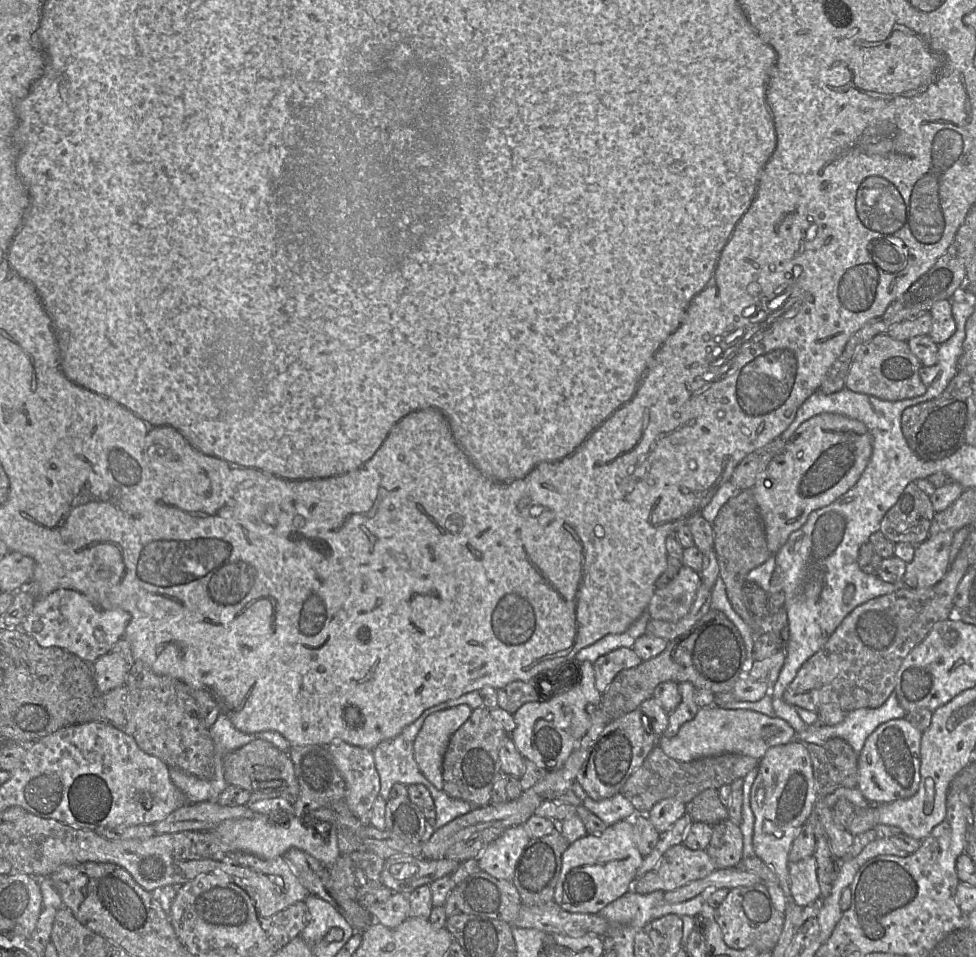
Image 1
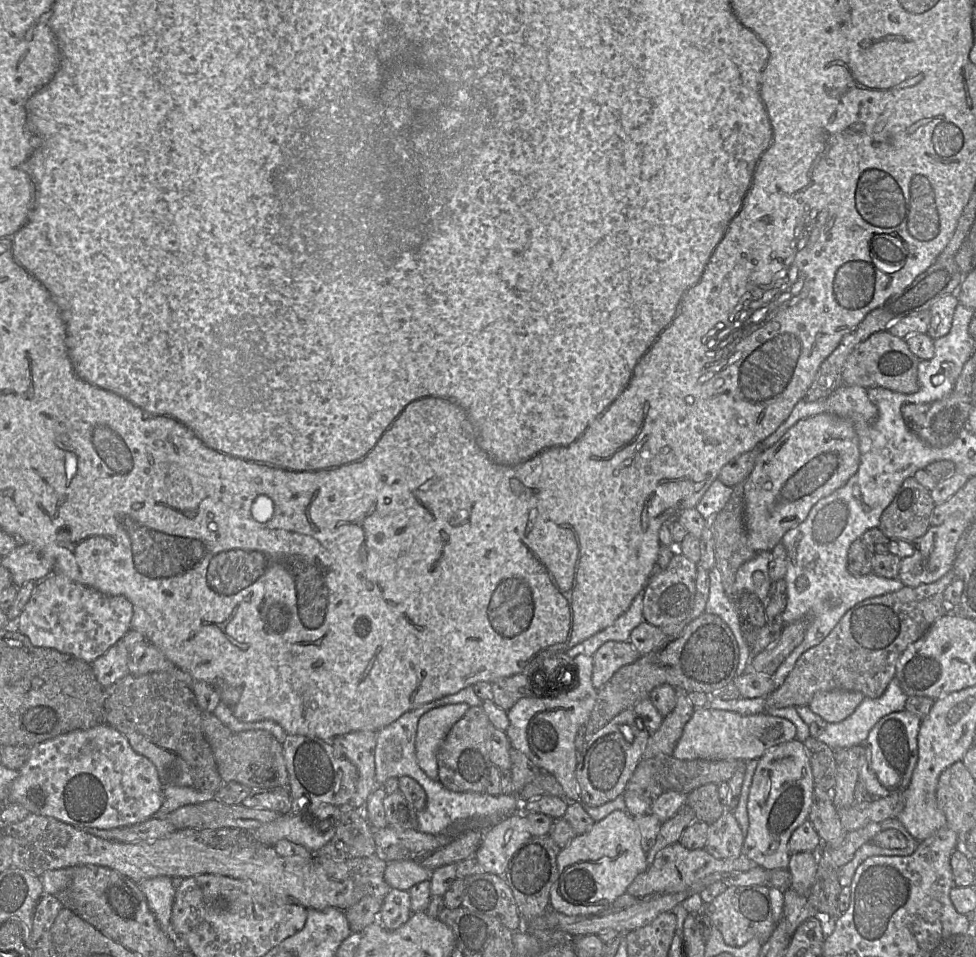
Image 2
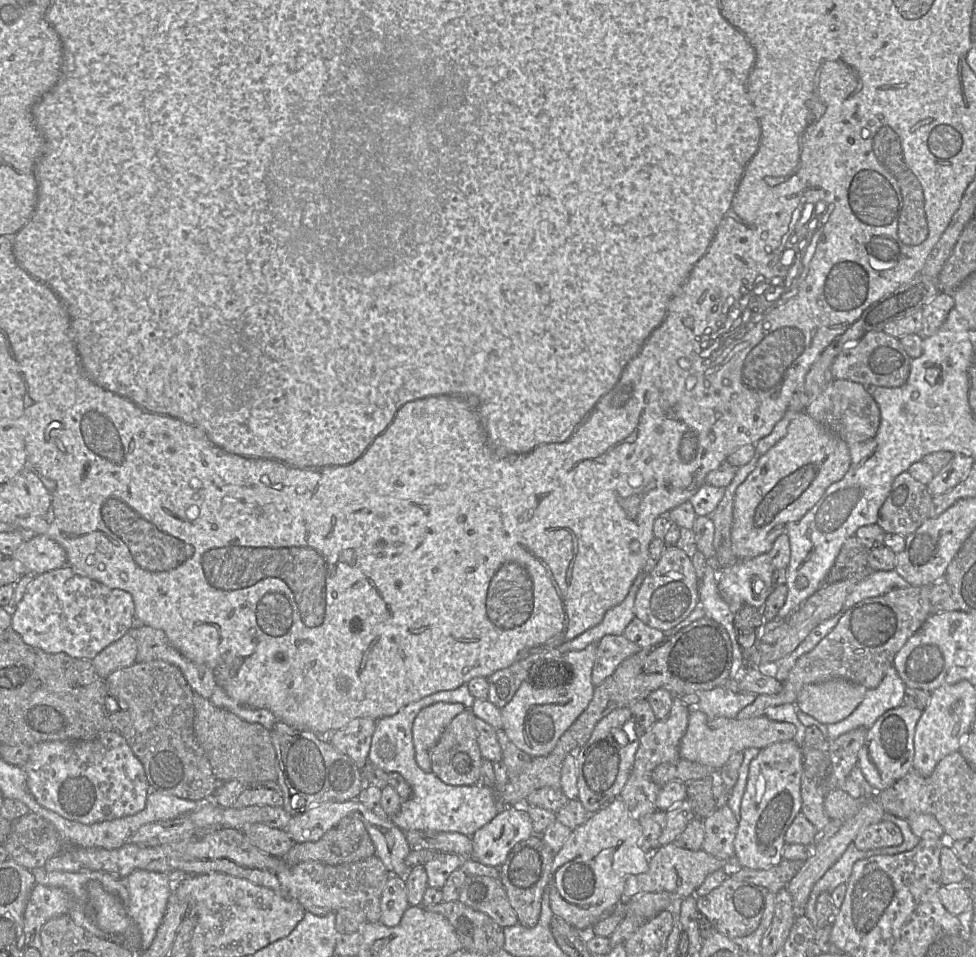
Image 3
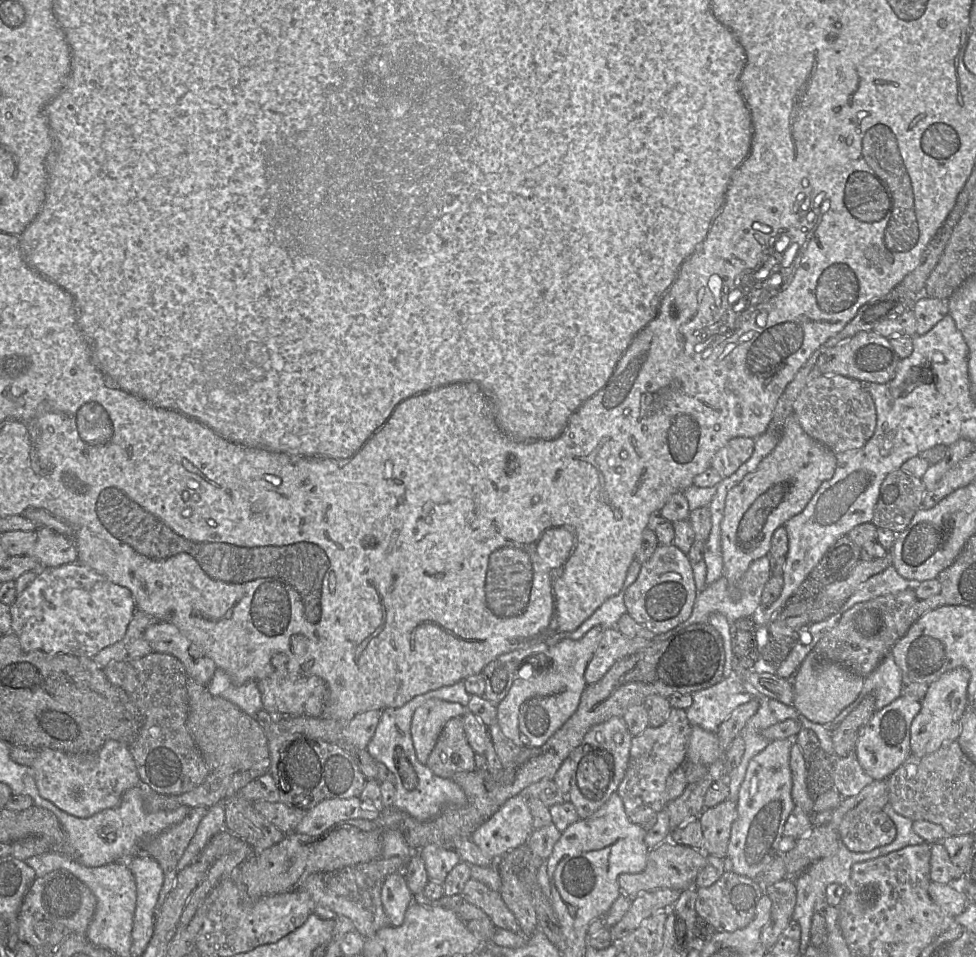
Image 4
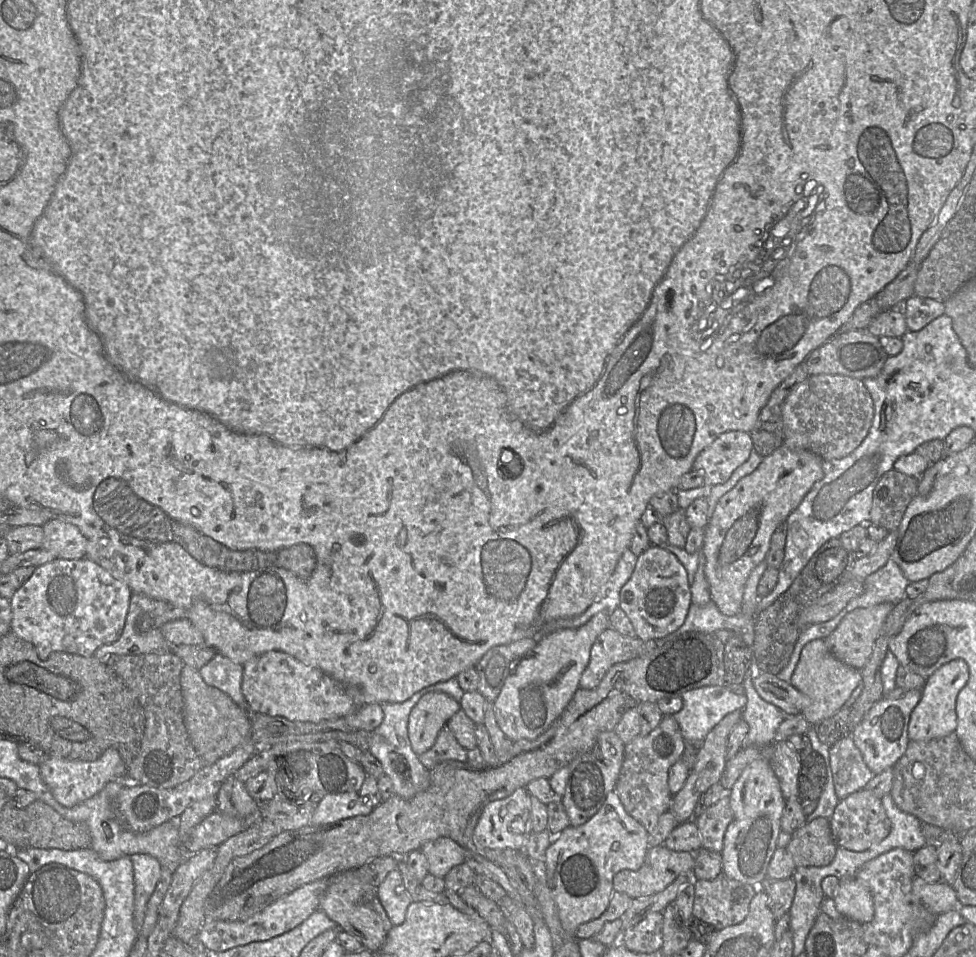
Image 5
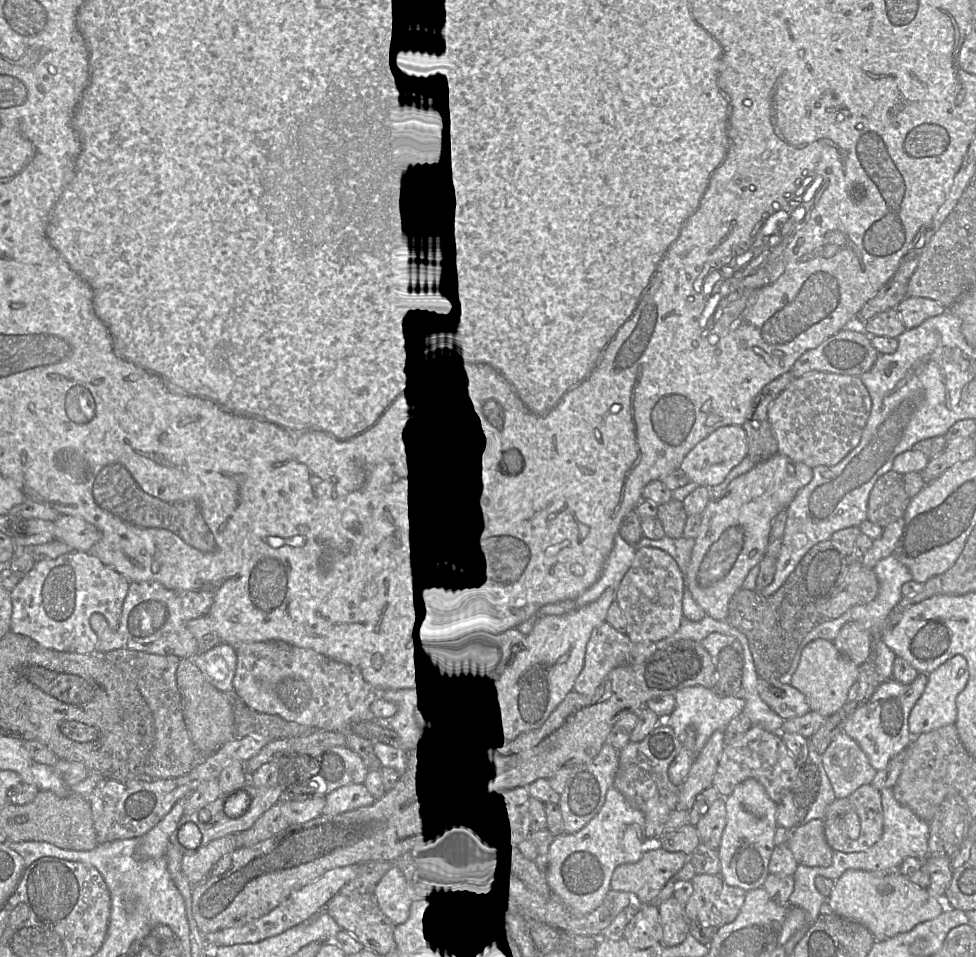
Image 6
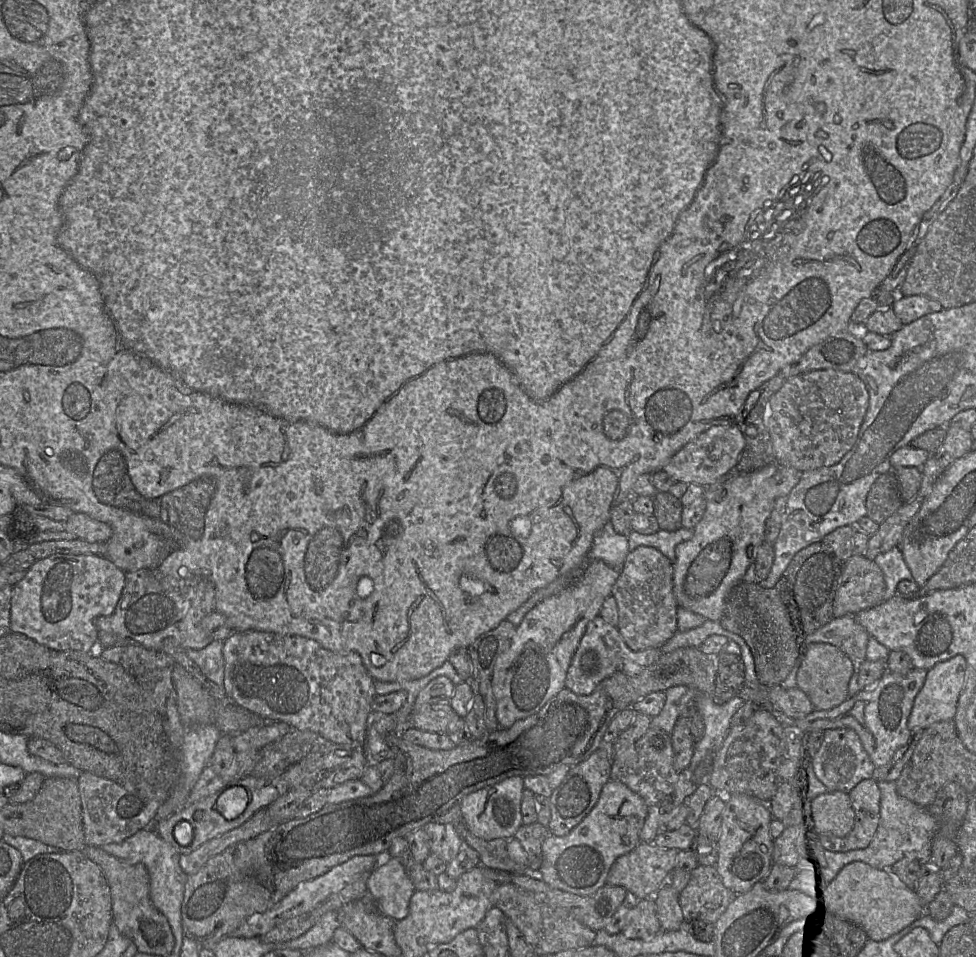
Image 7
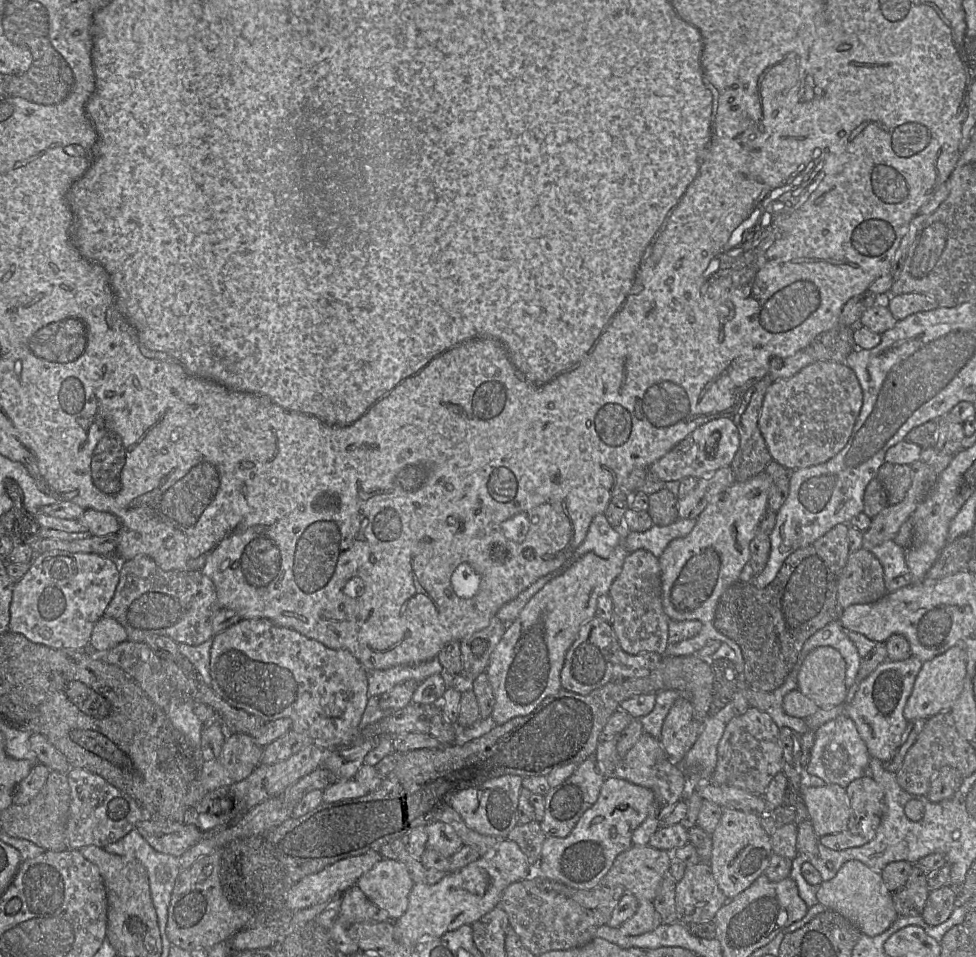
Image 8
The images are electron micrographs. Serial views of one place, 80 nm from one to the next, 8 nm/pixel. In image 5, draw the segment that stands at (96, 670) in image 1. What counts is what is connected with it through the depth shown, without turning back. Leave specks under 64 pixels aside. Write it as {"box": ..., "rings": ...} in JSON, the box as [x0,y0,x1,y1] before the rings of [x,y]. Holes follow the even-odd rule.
{"box":[93,592,186,660],"rings":[[[132,592],[125,626],[121,636],[110,644],[99,647],[93,654],[99,660],[105,660],[109,655],[140,655],[168,652],[169,646],[163,636],[162,626],[167,622],[185,618],[186,611],[165,601],[152,599],[142,594]]]}

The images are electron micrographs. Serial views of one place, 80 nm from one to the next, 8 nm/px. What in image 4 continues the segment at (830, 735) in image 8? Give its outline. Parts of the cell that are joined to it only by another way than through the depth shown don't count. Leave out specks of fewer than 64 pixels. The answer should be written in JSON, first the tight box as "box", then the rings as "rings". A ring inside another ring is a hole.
{"box":[833,753,874,798],"rings":[[[856,753],[835,757],[833,762],[834,788],[844,798],[858,795],[874,779],[860,765]]]}

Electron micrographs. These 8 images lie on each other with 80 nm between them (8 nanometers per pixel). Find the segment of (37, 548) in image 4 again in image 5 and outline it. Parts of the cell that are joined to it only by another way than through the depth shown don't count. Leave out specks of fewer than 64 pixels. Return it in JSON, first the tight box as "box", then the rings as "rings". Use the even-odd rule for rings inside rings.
{"box":[42,519,87,559],"rings":[[[52,519],[43,526],[42,547],[58,559],[80,559],[85,557],[87,540],[73,524]]]}

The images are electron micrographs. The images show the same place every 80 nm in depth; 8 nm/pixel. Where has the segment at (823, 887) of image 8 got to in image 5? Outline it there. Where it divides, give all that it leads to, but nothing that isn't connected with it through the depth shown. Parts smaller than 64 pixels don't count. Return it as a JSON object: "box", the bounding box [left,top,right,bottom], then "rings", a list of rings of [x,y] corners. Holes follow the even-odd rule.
{"box":[832,877,960,923],"rings":[[[916,877],[913,892],[922,904],[933,914],[939,915],[951,910],[959,910],[960,902],[952,885],[945,882],[928,883]],[[857,878],[841,879],[832,898],[845,918],[868,923],[874,917],[874,901],[869,888]]]}

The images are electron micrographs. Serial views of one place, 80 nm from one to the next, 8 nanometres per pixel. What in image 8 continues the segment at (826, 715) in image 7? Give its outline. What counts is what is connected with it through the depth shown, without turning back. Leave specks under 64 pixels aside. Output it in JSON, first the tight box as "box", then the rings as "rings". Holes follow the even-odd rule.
{"box":[804,656,923,762],"rings":[[[910,656],[903,661],[887,659],[862,680],[852,701],[830,708],[819,708],[814,714],[804,718],[809,731],[815,731],[839,716],[848,716],[855,723],[870,756],[882,762],[888,761],[892,758],[905,732],[908,721],[903,714],[904,707],[922,665],[923,662],[915,656]]]}

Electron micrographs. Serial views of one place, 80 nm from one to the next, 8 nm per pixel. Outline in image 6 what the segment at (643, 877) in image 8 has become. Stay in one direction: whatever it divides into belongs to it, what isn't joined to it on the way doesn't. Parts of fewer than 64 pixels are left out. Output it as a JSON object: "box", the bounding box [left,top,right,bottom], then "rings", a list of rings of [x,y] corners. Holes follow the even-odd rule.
{"box":[611,839,690,902],"rings":[[[658,839],[650,840],[638,862],[617,866],[611,877],[611,889],[634,894],[640,902],[655,896],[690,859],[683,852],[664,850]]]}

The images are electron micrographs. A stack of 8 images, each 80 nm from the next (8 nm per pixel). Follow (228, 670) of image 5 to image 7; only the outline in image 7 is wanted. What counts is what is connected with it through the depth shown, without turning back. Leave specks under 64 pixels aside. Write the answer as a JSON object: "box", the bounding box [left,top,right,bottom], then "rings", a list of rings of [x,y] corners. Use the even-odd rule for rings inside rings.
{"box":[185,641,224,686],"rings":[[[212,641],[202,649],[185,650],[187,656],[199,667],[204,677],[218,686],[223,686],[224,680],[222,649],[223,641]]]}

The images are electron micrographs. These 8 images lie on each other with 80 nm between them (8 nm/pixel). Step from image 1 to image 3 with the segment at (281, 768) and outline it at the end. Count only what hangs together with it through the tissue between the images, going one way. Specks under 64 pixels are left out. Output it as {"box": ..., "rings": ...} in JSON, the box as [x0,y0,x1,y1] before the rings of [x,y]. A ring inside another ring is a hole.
{"box":[194,693,277,785],"rings":[[[194,693],[194,734],[209,759],[213,773],[219,782],[240,780],[247,785],[257,785],[277,780],[276,751],[271,731],[259,723],[250,723],[234,713],[219,708],[207,698]]]}

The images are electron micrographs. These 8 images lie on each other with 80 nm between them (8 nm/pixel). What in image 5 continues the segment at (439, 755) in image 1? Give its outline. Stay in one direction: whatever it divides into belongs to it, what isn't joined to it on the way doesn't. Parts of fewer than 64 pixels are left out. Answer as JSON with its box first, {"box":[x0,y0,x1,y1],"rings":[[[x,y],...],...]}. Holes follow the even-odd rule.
{"box":[408,692,460,756],"rings":[[[444,692],[423,695],[409,714],[408,735],[413,751],[419,756],[429,750],[442,728],[459,710],[460,703]]]}

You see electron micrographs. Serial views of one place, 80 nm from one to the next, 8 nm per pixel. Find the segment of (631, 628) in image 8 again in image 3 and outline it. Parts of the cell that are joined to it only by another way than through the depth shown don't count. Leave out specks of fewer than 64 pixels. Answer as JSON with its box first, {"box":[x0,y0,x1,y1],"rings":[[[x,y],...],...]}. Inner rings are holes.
{"box":[635,545,698,632],"rings":[[[667,545],[654,569],[646,574],[636,594],[635,617],[664,632],[683,621],[698,604],[698,578],[691,558],[676,545]]]}

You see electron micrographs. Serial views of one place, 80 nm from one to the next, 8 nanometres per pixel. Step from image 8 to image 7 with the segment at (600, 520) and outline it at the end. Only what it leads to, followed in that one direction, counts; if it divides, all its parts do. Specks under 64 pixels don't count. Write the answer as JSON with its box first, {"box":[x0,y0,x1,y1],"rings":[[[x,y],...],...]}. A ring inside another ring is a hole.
{"box":[588,521,629,569],"rings":[[[608,521],[595,535],[588,558],[604,561],[613,568],[621,569],[629,552],[628,537],[615,532]]]}

